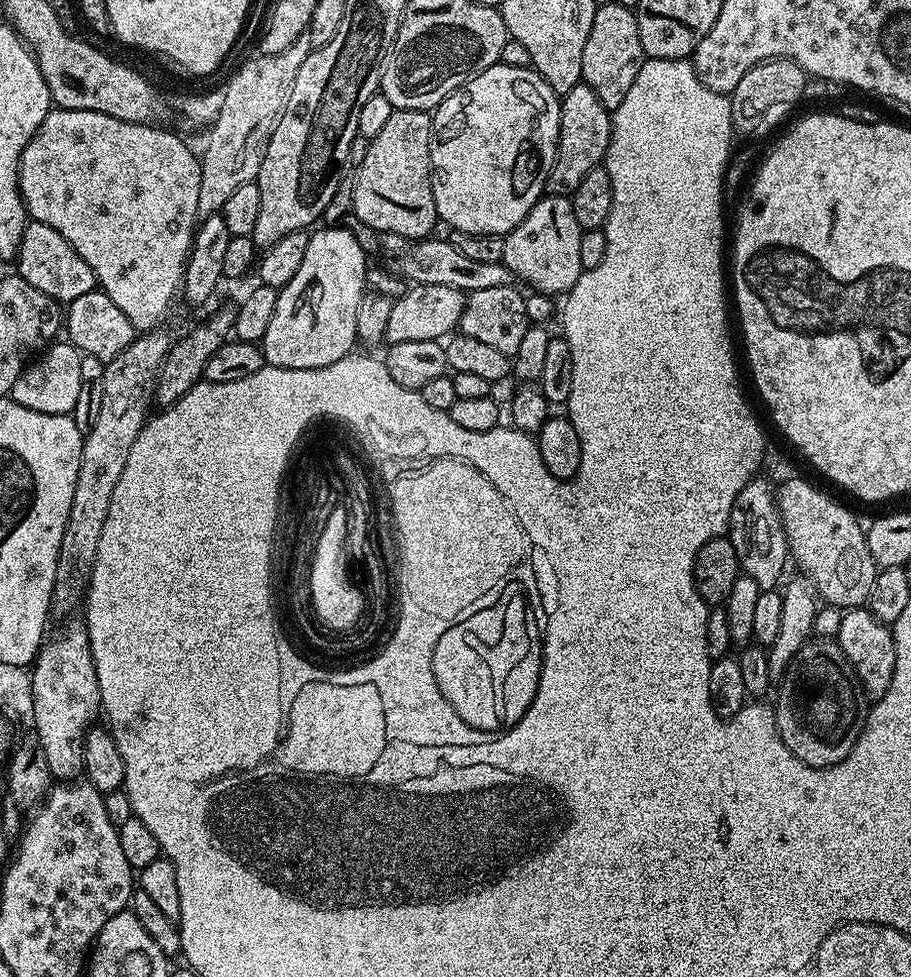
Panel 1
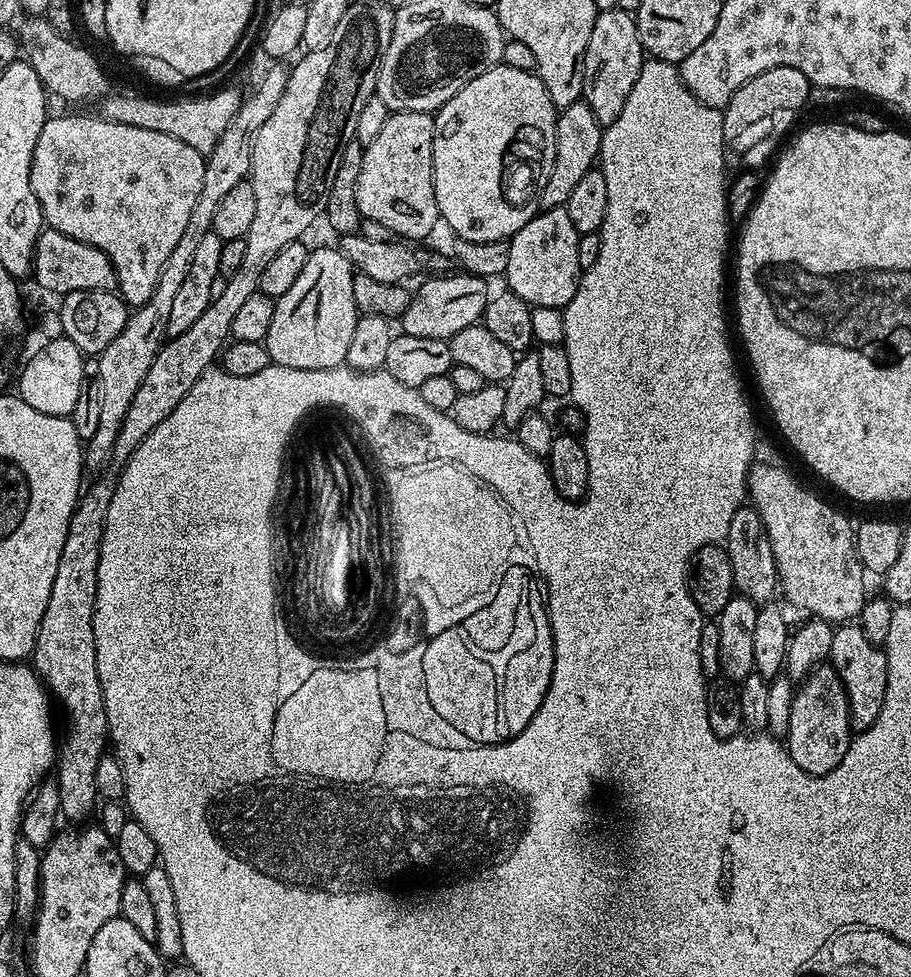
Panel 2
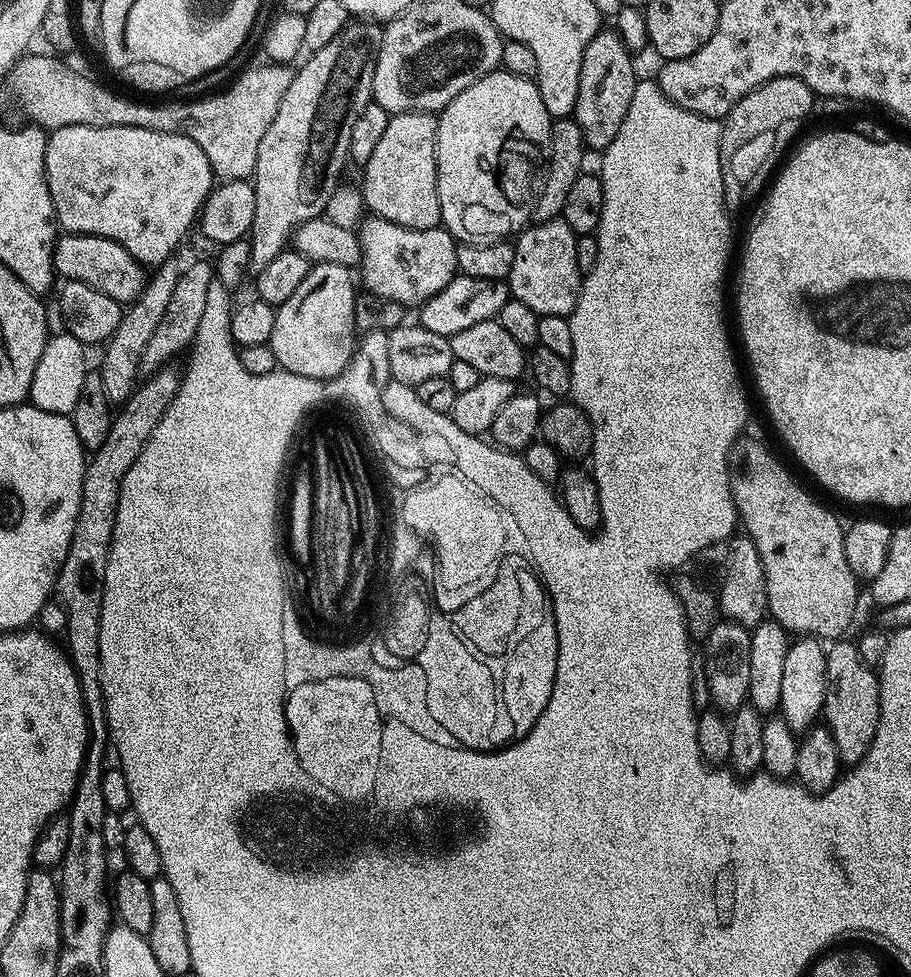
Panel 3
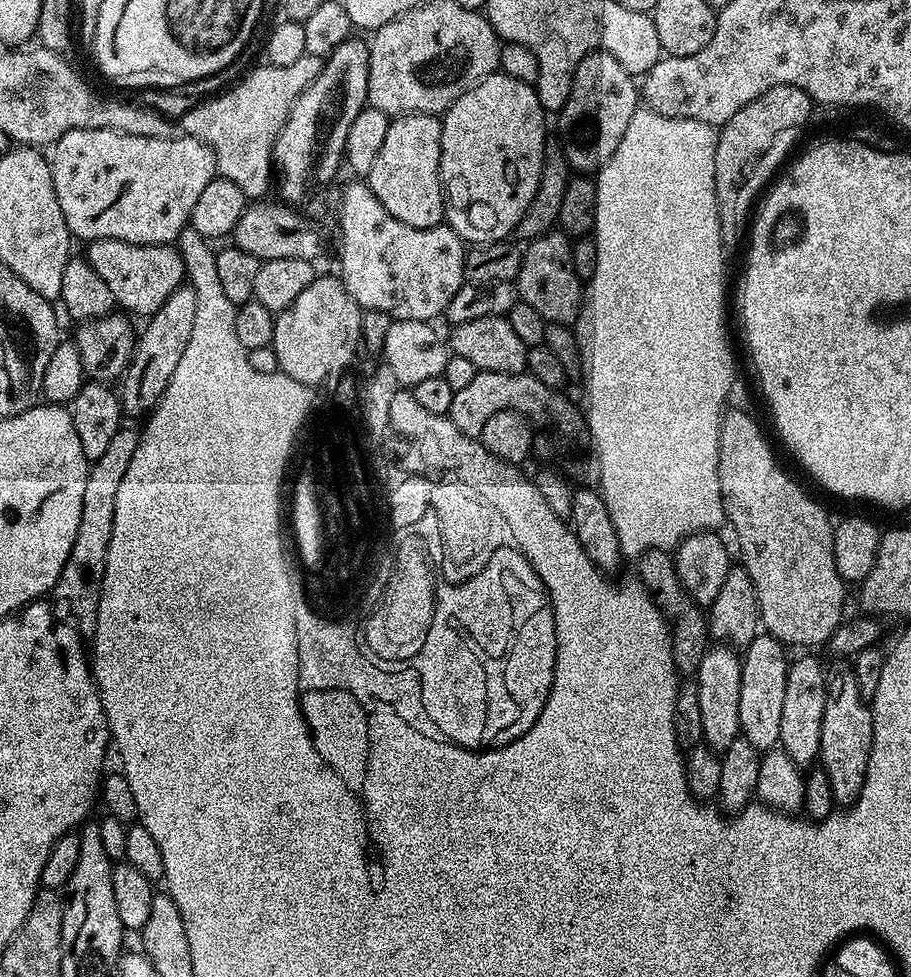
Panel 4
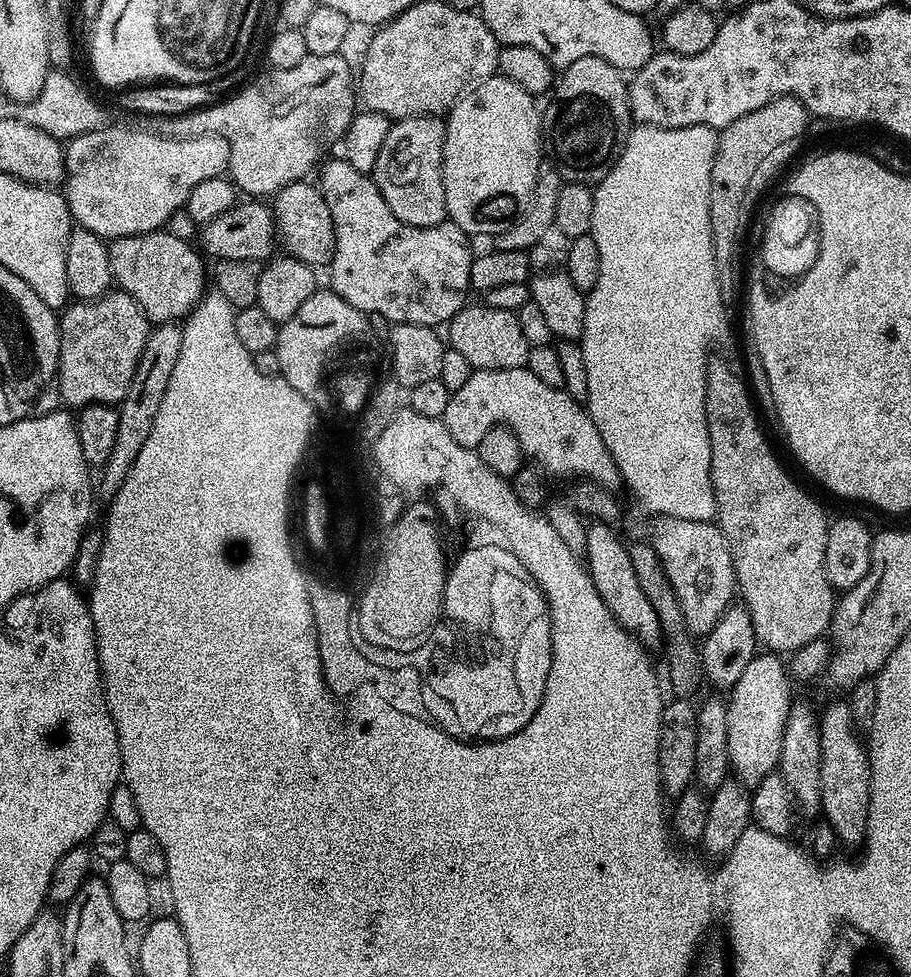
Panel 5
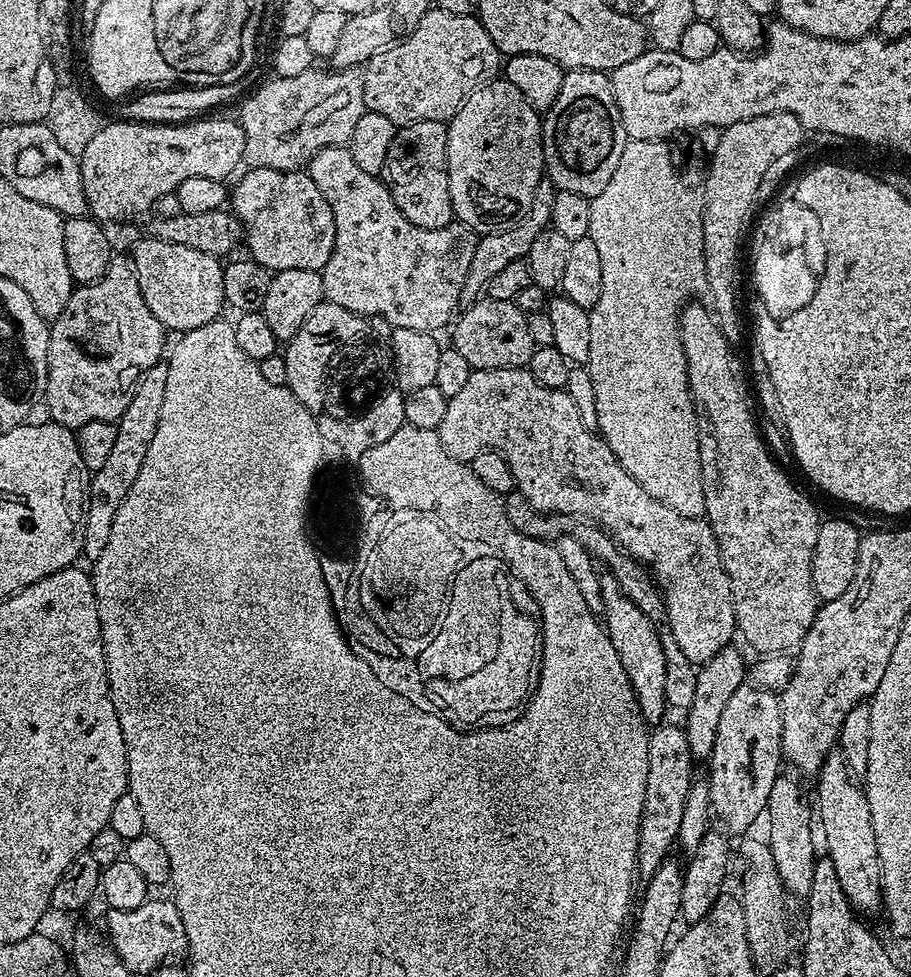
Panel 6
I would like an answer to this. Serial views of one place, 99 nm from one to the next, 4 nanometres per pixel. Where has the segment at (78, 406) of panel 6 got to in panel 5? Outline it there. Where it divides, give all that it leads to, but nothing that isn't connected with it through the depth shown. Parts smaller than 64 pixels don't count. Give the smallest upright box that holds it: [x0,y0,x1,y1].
[58,290,150,410]

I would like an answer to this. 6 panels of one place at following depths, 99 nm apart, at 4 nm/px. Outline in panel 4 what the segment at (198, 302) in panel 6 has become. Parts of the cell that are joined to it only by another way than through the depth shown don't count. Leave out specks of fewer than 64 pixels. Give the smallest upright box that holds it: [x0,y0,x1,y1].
[86,238,185,318]

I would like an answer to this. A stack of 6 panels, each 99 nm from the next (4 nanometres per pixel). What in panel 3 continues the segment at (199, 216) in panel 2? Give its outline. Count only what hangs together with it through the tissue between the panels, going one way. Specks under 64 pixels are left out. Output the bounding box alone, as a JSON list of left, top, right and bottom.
[98,258,182,406]

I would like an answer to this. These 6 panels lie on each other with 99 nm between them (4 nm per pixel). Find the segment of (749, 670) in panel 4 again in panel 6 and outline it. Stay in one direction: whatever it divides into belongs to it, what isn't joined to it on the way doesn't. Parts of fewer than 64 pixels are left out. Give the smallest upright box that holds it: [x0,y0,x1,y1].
[706,682,782,833]

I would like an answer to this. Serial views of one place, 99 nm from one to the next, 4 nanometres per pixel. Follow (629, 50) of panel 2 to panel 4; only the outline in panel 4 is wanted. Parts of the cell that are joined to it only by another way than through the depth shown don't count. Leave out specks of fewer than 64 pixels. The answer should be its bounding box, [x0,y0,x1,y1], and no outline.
[558,52,641,174]

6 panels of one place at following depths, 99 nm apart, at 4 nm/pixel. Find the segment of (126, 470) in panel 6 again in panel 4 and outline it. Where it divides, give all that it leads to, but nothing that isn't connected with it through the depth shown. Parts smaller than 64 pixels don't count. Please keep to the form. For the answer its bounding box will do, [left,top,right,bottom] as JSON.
[118,286,198,418]

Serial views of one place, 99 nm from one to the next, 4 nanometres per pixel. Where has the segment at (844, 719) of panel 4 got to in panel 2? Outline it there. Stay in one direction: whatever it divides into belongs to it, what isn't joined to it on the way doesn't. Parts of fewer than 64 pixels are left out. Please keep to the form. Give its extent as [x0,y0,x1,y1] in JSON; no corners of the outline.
[830,622,886,732]

